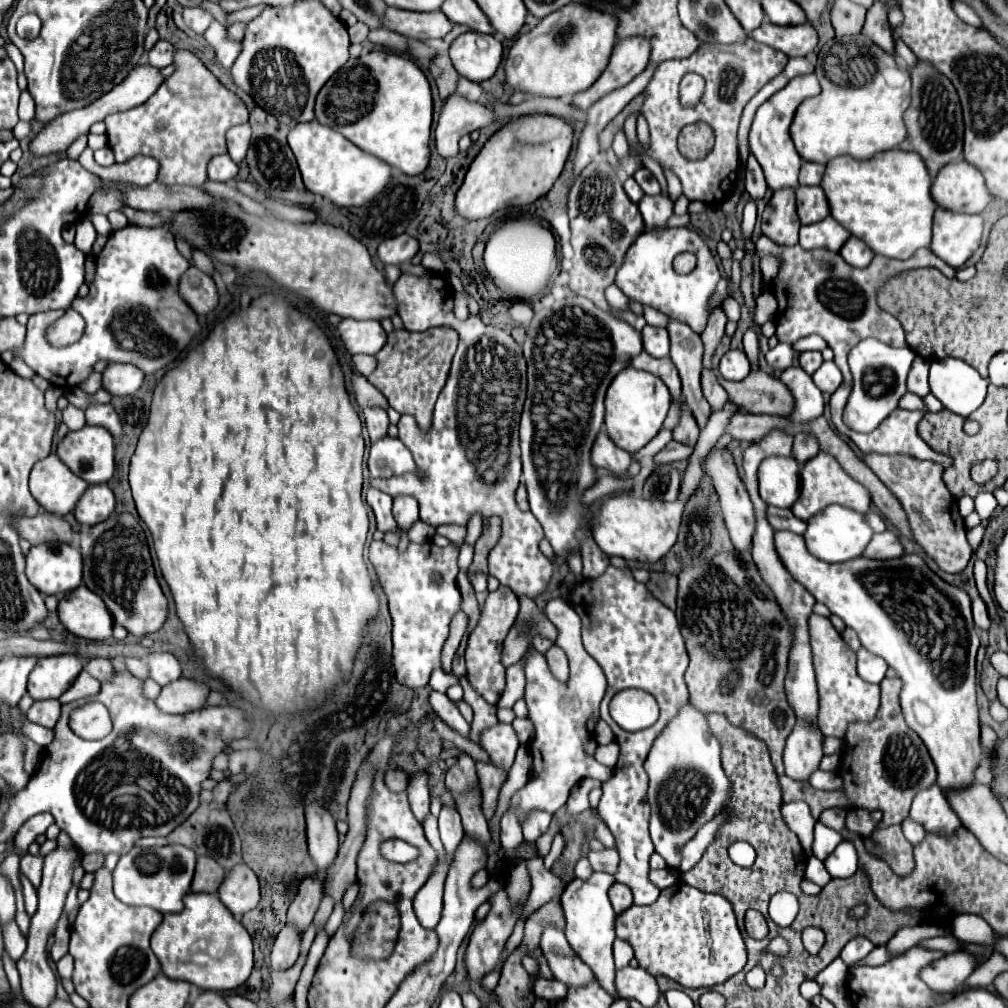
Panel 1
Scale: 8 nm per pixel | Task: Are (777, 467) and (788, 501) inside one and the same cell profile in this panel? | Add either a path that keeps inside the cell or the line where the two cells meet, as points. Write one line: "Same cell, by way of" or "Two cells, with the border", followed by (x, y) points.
Same cell, by way of (780, 488)

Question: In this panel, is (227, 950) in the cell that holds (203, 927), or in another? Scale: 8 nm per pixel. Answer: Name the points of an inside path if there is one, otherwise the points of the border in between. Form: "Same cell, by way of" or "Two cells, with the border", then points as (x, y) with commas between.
Same cell, by way of (212, 942)

